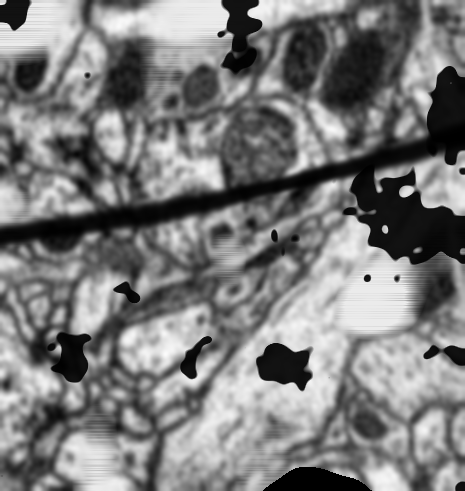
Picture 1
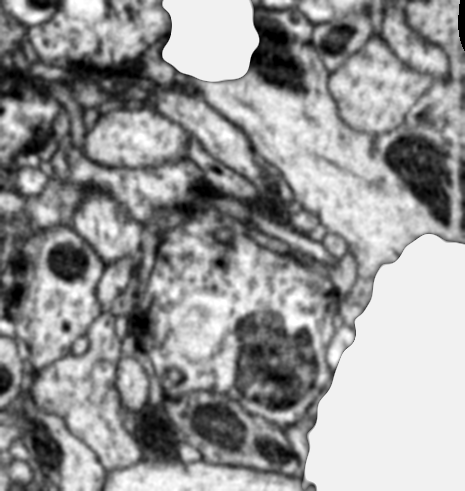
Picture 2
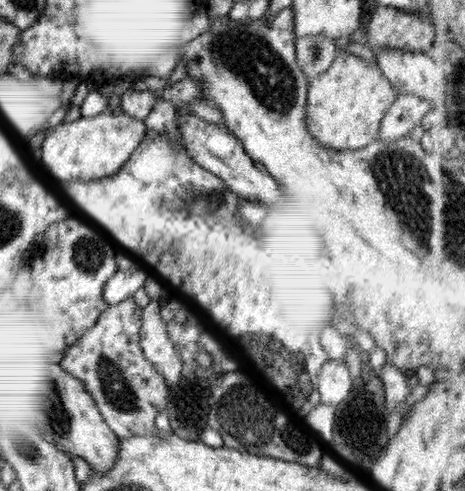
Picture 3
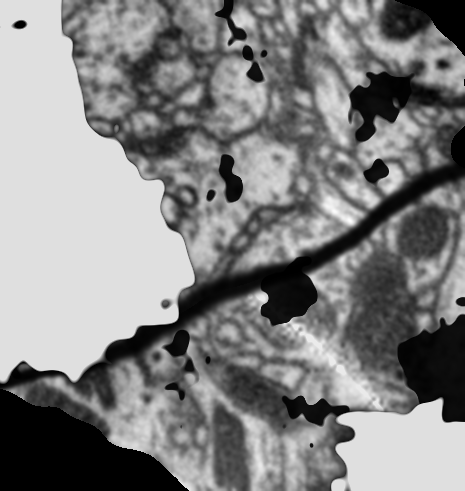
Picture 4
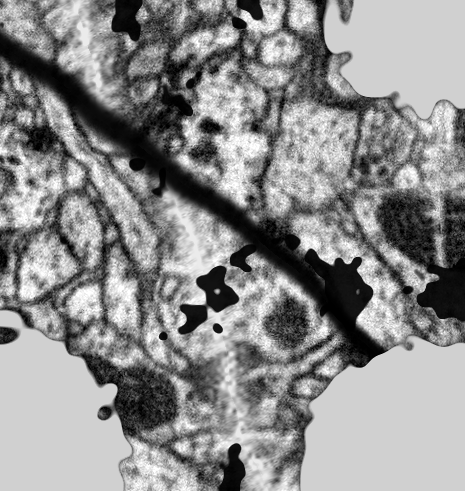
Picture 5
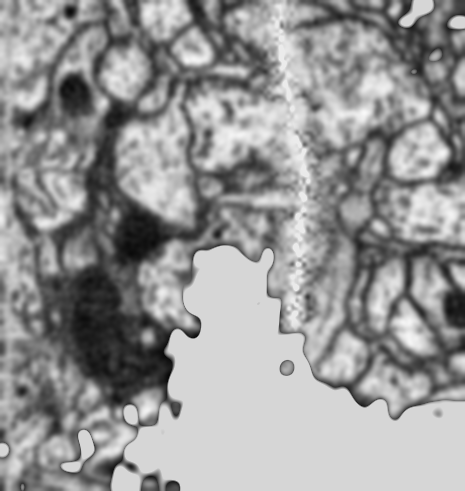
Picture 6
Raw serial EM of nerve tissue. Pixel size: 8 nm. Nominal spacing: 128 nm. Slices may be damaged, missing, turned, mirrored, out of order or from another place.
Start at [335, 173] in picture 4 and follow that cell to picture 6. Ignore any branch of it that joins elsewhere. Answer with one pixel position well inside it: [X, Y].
[348, 357]

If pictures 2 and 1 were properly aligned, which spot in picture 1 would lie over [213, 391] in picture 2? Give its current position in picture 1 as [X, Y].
[198, 128]

